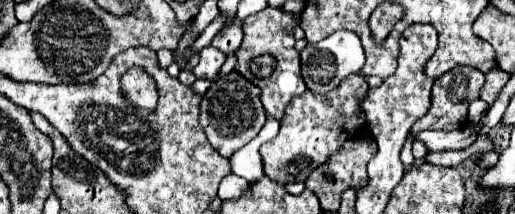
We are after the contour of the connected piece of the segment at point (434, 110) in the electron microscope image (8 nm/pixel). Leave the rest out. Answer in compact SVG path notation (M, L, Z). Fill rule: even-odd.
M460 66L436 78L432 84L432 106L426 112L426 116L422 116L412 126L412 134L418 134L422 130L458 130L462 128L468 118L468 104L480 96L482 86L484 86L484 74L470 66Z

